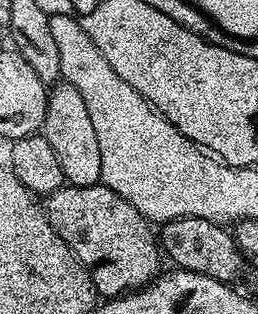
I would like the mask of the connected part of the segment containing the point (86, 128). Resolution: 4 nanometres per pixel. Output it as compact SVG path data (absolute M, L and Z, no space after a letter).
M63 82L51 85L42 135L46 138L46 142L50 142L54 155L58 158L58 166L62 166L64 179L71 187L85 188L91 184L101 183L102 154L98 151L98 137L94 135L94 126L90 123L90 113L86 111L86 102L82 102L82 94L78 94L78 90L74 90L74 86Z

